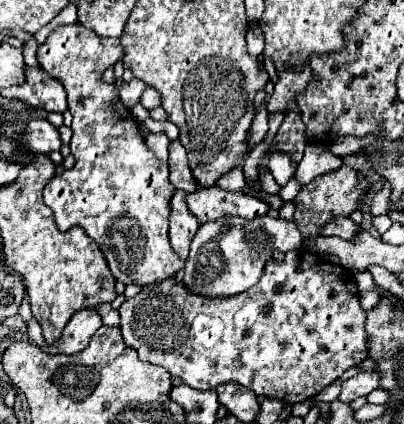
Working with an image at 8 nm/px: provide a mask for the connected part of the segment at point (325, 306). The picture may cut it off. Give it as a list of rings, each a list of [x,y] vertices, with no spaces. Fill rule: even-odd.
[[[296,249],[296,251],[288,251],[284,261],[276,261],[276,259],[270,259],[266,265],[264,265],[264,275],[260,277],[260,281],[256,285],[252,285],[248,291],[242,291],[240,295],[234,295],[234,297],[224,297],[224,299],[212,299],[212,297],[204,297],[204,295],[196,295],[196,293],[190,293],[182,281],[176,281],[176,277],[172,279],[164,279],[160,283],[152,283],[152,285],[146,285],[142,287],[142,291],[138,295],[134,295],[132,299],[126,299],[118,313],[120,313],[120,331],[122,331],[122,339],[124,343],[134,349],[140,357],[140,361],[148,361],[152,365],[160,365],[164,367],[170,375],[174,377],[180,377],[188,387],[196,387],[196,389],[214,389],[216,385],[220,383],[226,383],[226,381],[236,381],[248,389],[252,389],[256,395],[264,395],[264,397],[270,397],[270,399],[278,399],[282,403],[288,403],[288,405],[294,405],[294,403],[302,403],[302,401],[308,401],[312,399],[314,395],[318,395],[324,387],[328,387],[334,379],[338,379],[344,371],[348,371],[350,367],[362,367],[364,359],[368,357],[366,353],[366,331],[364,331],[364,321],[366,321],[366,313],[362,311],[360,307],[360,301],[358,301],[358,289],[356,289],[356,283],[354,283],[354,277],[338,267],[338,265],[332,265],[324,259],[320,259],[316,253],[310,253],[310,251],[304,251],[304,249]]]

